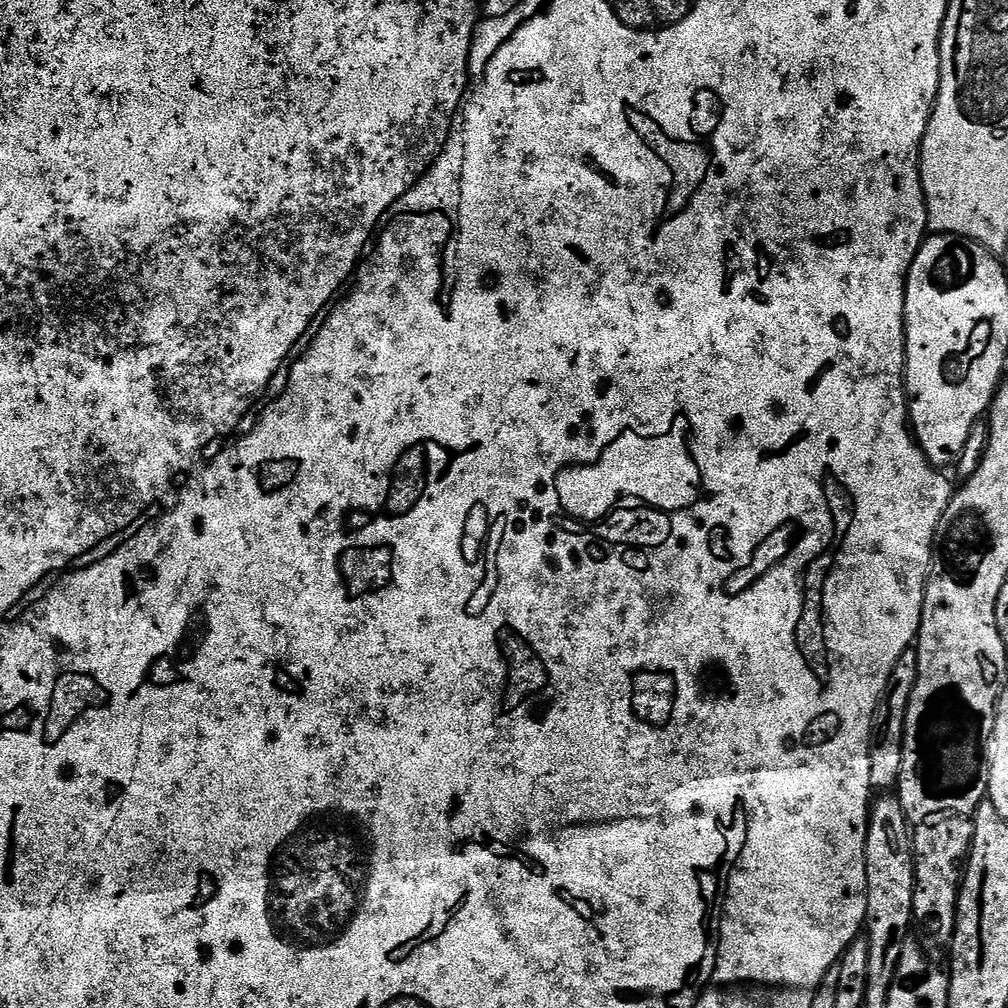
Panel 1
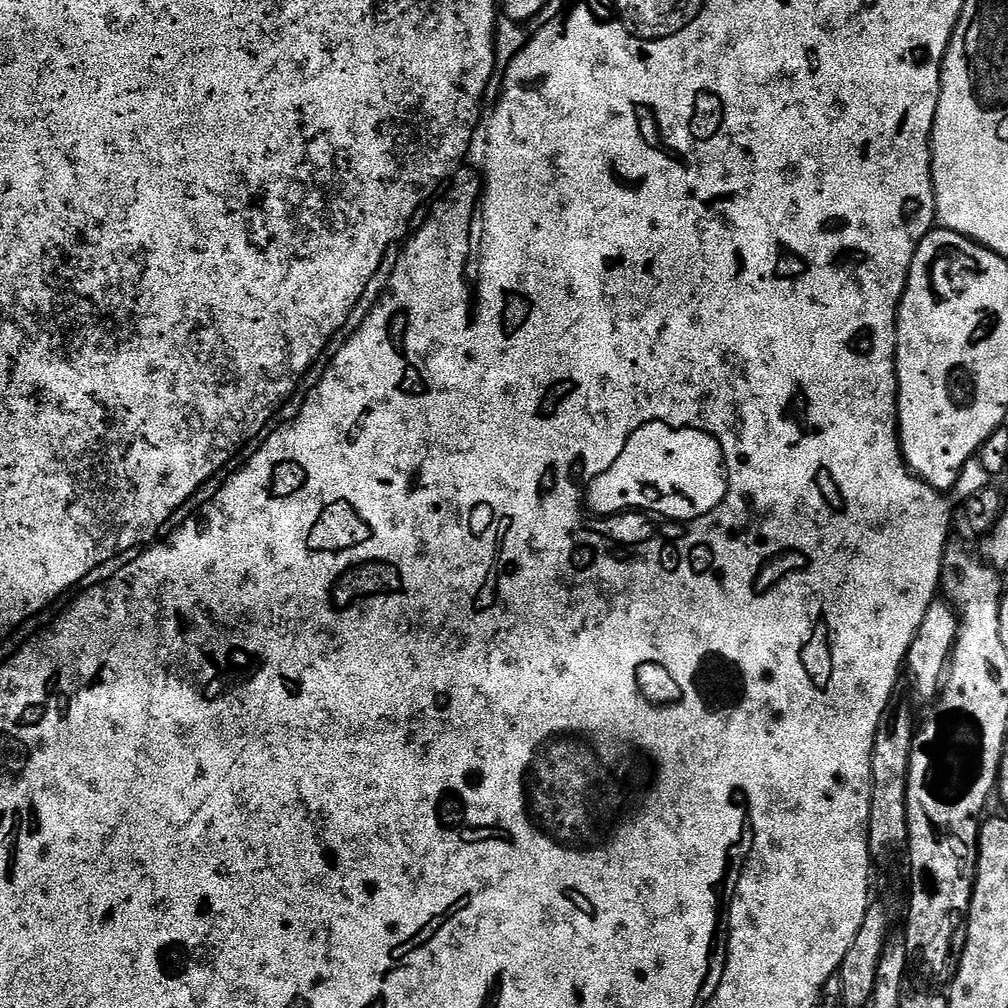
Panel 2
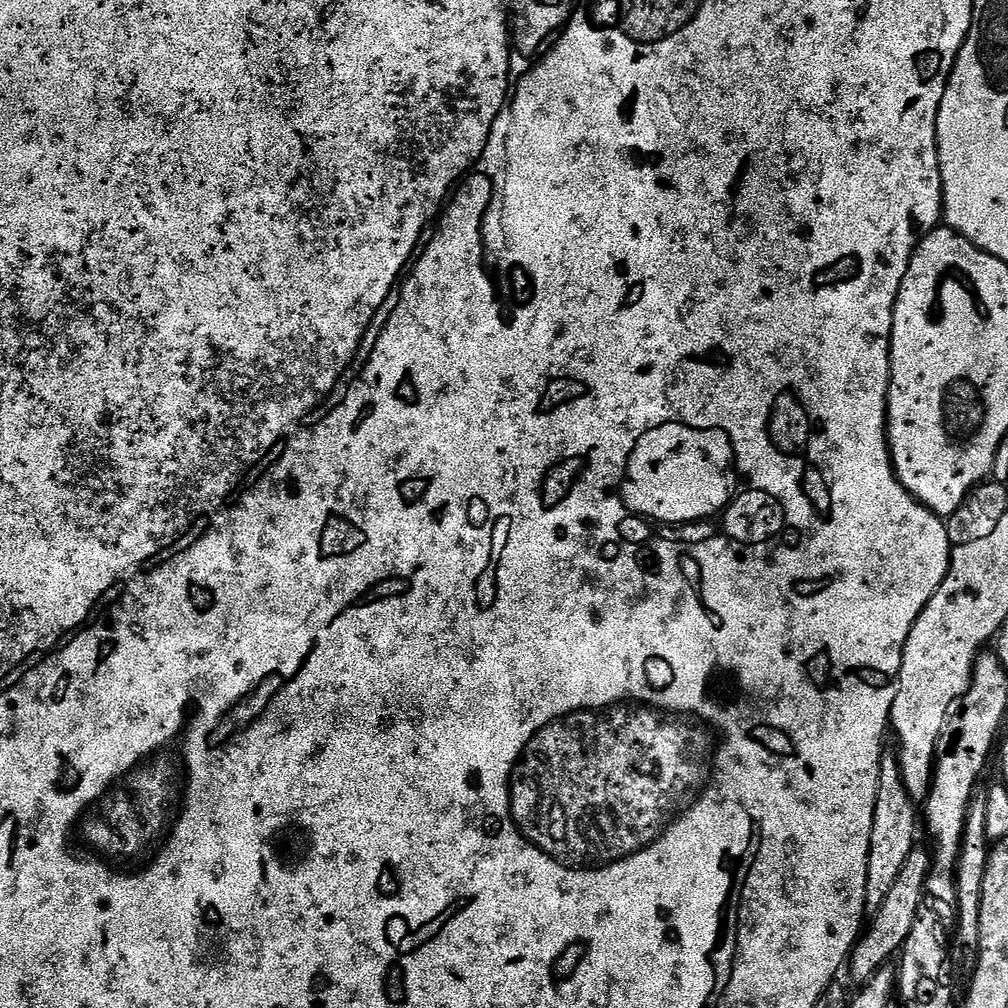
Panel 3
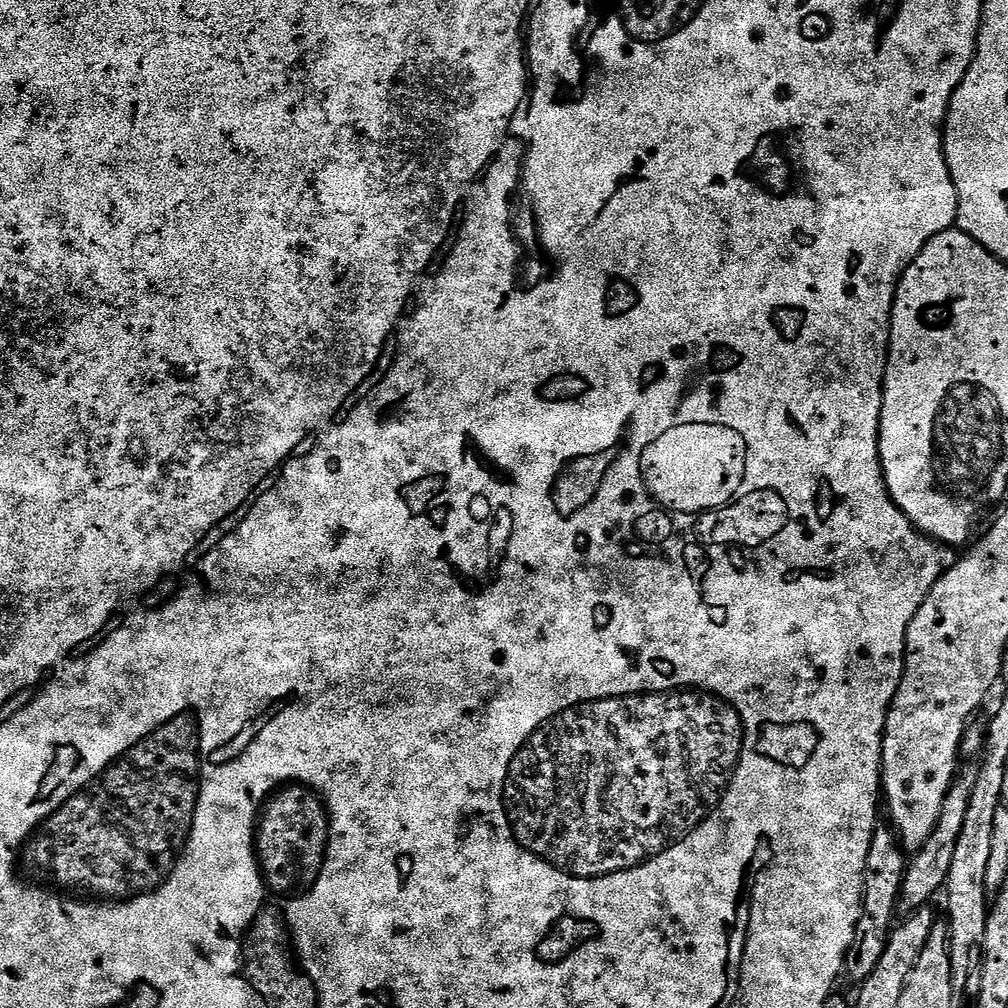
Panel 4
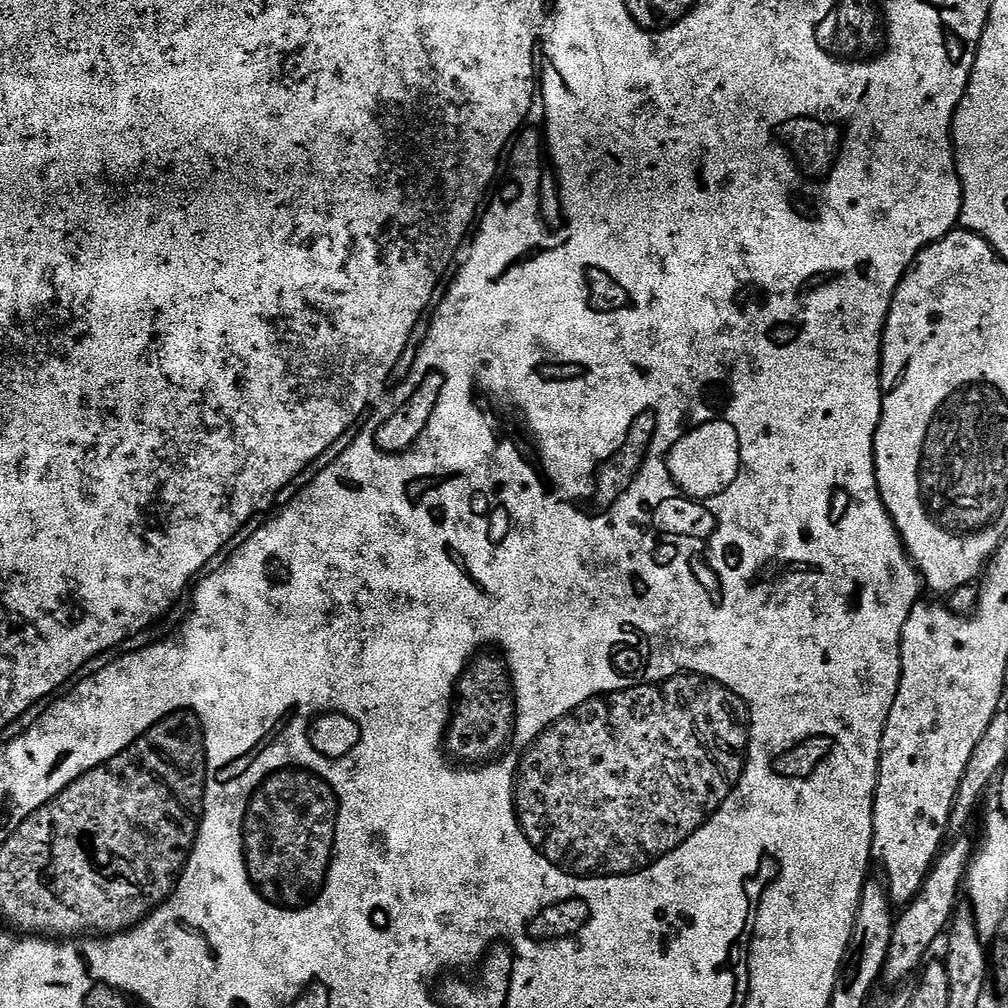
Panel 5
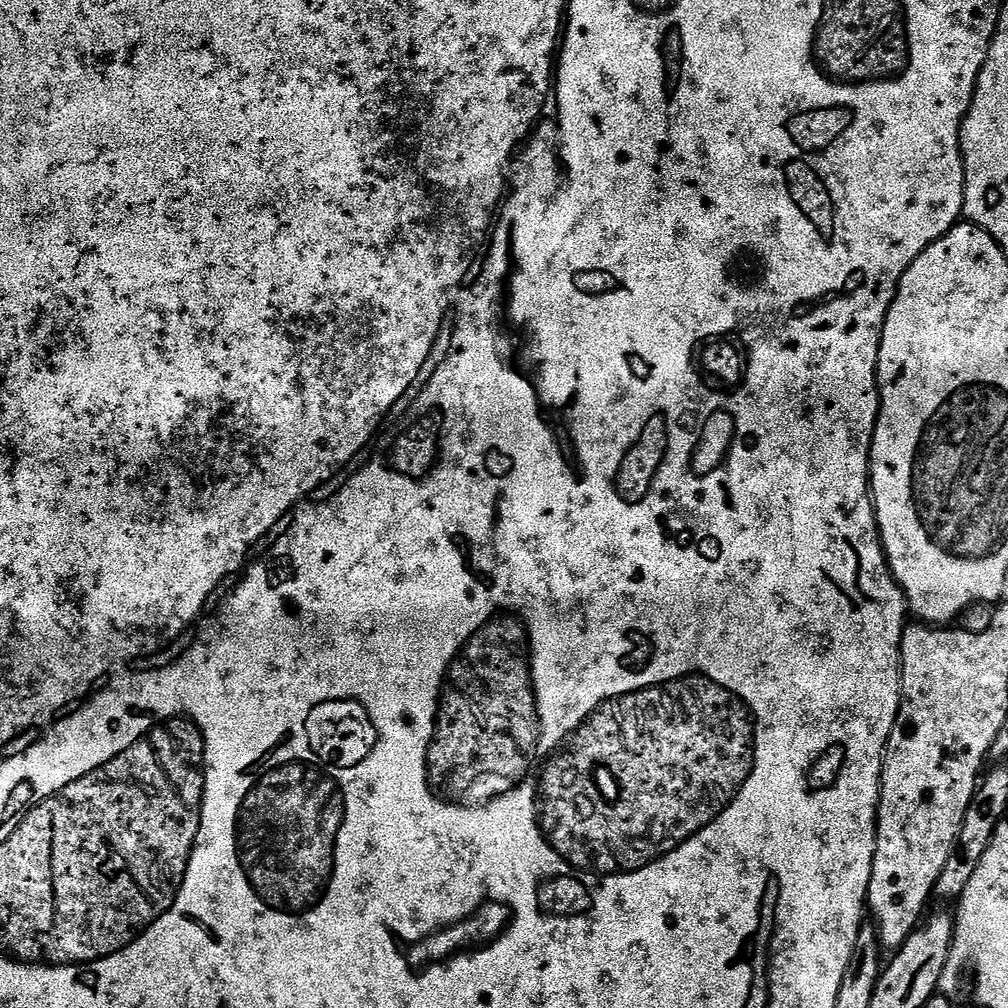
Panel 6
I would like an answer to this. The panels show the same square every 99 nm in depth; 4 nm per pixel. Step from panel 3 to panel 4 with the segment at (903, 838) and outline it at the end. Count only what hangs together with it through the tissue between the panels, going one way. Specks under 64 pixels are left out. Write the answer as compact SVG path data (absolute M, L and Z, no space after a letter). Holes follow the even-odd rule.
M878 826L874 830L874 838L870 838L870 854L866 854L862 910L854 930L854 942L850 942L850 950L844 959L843 975L849 976L856 984L870 978L874 966L878 966L882 958L882 950L886 950L886 942L898 920L896 912L900 908L900 891L907 868L908 860L899 836L891 827Z

